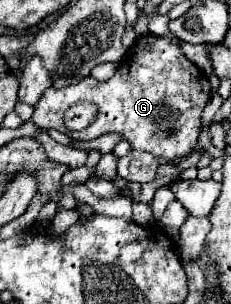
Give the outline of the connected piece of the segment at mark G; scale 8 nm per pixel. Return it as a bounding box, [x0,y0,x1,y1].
[30,34,210,160]

